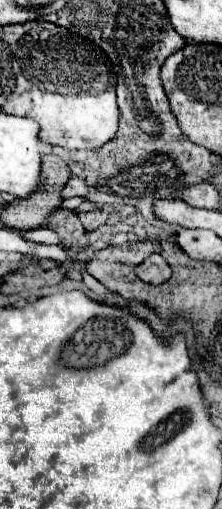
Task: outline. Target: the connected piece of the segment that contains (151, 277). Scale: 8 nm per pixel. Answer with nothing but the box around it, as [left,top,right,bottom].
[135,255,171,285]

